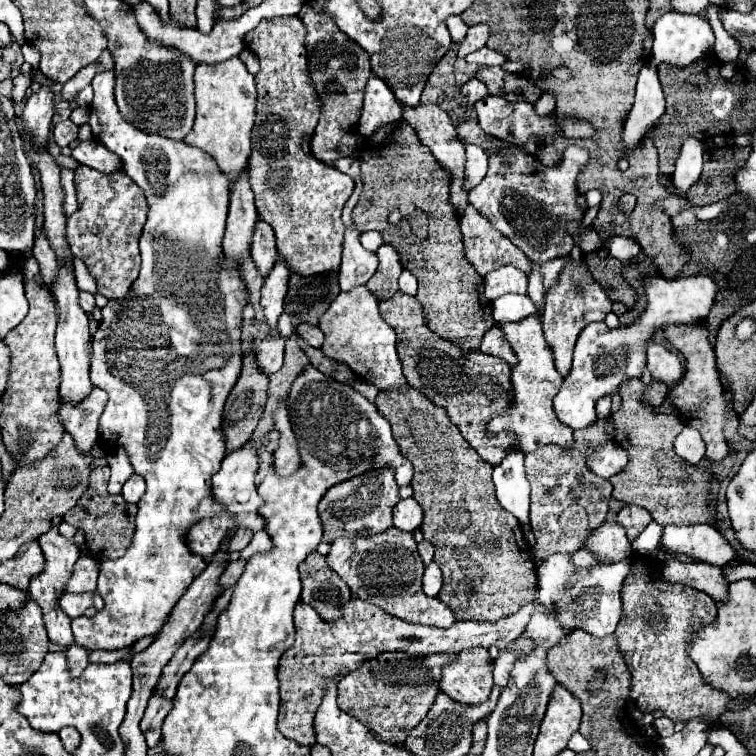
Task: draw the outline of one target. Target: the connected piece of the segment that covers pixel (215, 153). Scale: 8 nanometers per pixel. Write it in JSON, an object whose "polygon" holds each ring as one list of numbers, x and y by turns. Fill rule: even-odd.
{"polygon":[[231,57,217,65,199,65,195,69,195,99,195,123,183,141,207,151,219,165,221,173,235,183,235,179,247,169,247,157,251,151,251,127,257,101,253,75,239,57]]}

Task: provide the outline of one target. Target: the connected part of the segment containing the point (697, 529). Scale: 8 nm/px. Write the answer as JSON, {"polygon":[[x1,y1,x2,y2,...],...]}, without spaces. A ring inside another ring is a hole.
{"polygon":[[667,525,661,535,661,549,667,553,681,553,717,567,727,565,735,557,733,547,711,525]]}

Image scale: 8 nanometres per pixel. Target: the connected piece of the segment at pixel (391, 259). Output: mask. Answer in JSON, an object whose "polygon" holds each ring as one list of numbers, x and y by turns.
{"polygon":[[383,243,379,249,377,249,377,257,379,257,379,269,377,273,371,277,371,281,367,283,367,289,379,299,389,299,397,293,397,279,403,271,401,267,401,261,399,261,399,253,389,247,387,243]]}

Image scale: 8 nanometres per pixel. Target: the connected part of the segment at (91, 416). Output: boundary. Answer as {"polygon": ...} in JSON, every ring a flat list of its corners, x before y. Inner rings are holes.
{"polygon":[[99,387,91,389,91,395,83,399,81,403,65,403,61,401,61,407,57,411,59,421,63,423,63,429,73,437,75,447,79,453,87,453,93,449,93,445,99,439,97,423,99,415,103,413,107,403,107,393]]}

